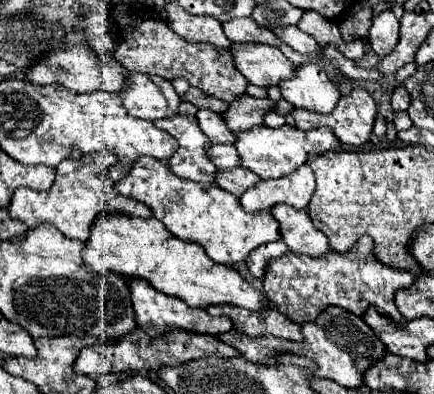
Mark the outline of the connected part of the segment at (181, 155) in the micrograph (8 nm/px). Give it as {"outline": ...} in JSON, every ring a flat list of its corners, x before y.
{"outline":[[174,115,174,117,158,119,152,123,154,127,170,133,180,145,178,151,168,161,170,169,176,175,180,175,182,179,214,183,214,175,218,169,214,167,214,163,210,163,204,151,210,145,210,141,206,139,206,135,202,135,196,117]]}

